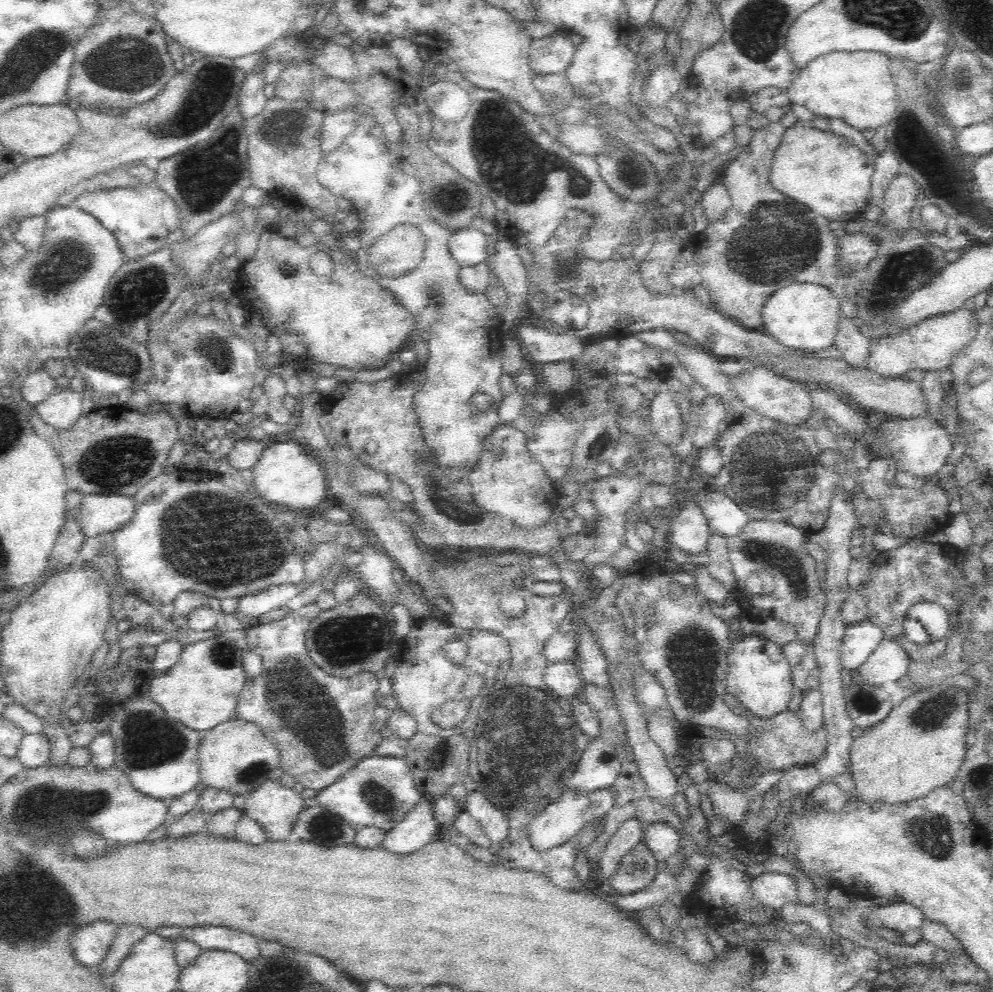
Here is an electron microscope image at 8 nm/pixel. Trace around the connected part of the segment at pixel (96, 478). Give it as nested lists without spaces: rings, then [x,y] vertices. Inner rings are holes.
[[[122,405],[112,406],[109,408],[96,408],[94,411],[89,414],[81,414],[80,418],[78,418],[78,422],[74,424],[70,429],[66,430],[58,430],[45,424],[38,414],[32,410],[32,426],[34,426],[34,430],[36,430],[36,434],[38,436],[42,436],[42,438],[48,438],[48,442],[50,442],[51,447],[55,450],[62,462],[64,471],[65,471],[65,483],[68,490],[77,490],[82,494],[90,494],[90,493],[100,493],[100,494],[122,494],[124,496],[133,497],[136,494],[137,490],[140,490],[142,486],[144,486],[148,481],[151,481],[152,478],[156,478],[164,469],[165,461],[169,456],[169,452],[176,444],[176,442],[180,441],[179,431],[178,431],[178,420],[172,418],[169,412],[165,410],[153,410],[150,414],[147,412],[145,414],[141,414],[138,410],[128,409]]]

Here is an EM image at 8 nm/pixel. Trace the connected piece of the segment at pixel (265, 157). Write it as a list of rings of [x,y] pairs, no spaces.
[[[269,93],[269,99],[264,110],[252,118],[245,119],[247,161],[251,186],[270,193],[273,202],[283,203],[297,210],[306,209],[316,213],[319,218],[325,218],[332,223],[335,218],[334,214],[338,211],[337,197],[326,190],[317,179],[317,166],[323,155],[321,128],[324,117],[325,114],[312,108],[309,102],[282,100]]]

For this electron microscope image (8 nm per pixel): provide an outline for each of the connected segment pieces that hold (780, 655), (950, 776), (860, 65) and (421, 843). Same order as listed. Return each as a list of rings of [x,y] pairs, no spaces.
[[[756,631],[745,635],[728,649],[727,665],[728,693],[750,713],[766,719],[787,710],[793,691],[792,672],[782,647],[776,642]]]
[[[934,685],[927,689],[917,689],[914,694],[910,694],[910,696],[904,698],[899,705],[894,705],[884,720],[881,720],[878,724],[871,726],[869,729],[865,729],[862,736],[853,740],[849,750],[848,764],[855,786],[853,791],[856,792],[862,801],[868,802],[868,804],[882,802],[888,803],[889,805],[895,805],[898,802],[908,802],[915,798],[926,796],[935,788],[944,786],[954,779],[954,776],[956,776],[957,772],[960,770],[966,756],[966,734],[969,726],[969,707],[966,706],[966,702],[964,702],[964,700],[966,700],[966,694],[964,694],[964,690],[961,689],[960,694],[956,694],[956,690],[958,690],[958,688],[952,685],[945,689],[937,688]]]
[[[832,52],[808,62],[785,88],[791,105],[806,106],[817,116],[840,118],[858,130],[886,126],[895,113],[898,98],[890,60],[874,52]]]
[[[422,798],[407,814],[402,822],[398,822],[390,830],[386,831],[382,848],[394,854],[410,854],[420,848],[424,848],[428,843],[436,839],[436,833],[439,831],[439,822],[434,818],[432,810],[432,799]]]

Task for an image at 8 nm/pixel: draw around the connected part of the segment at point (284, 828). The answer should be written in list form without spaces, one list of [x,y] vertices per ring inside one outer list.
[[[268,779],[245,795],[245,813],[263,828],[267,840],[291,838],[294,824],[305,807],[304,798],[279,780]]]

